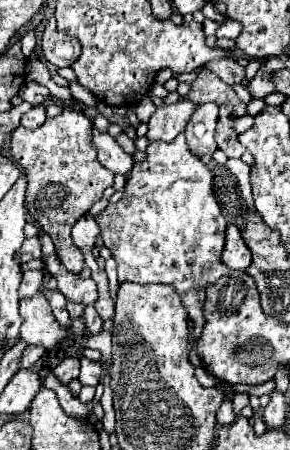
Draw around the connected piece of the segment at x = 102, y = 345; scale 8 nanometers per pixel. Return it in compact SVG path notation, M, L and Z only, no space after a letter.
M102 330L100 334L94 334L94 336L88 336L88 342L86 342L88 348L94 348L102 354L102 360L106 362L106 366L110 366L110 358L112 358L112 334Z

